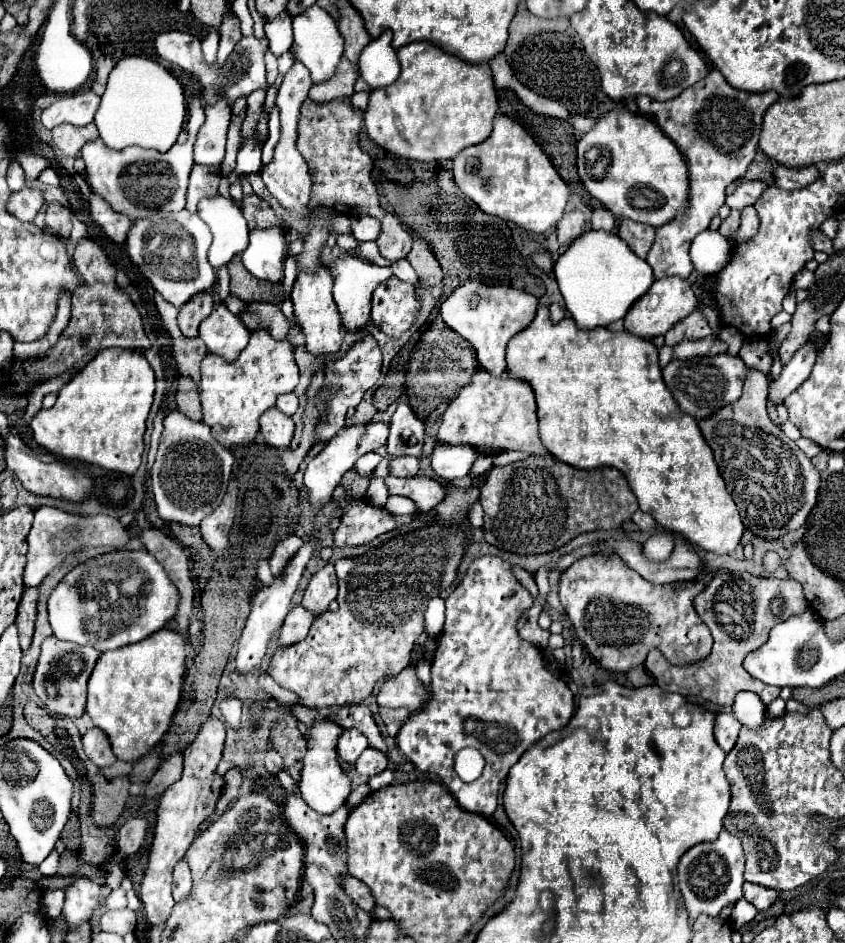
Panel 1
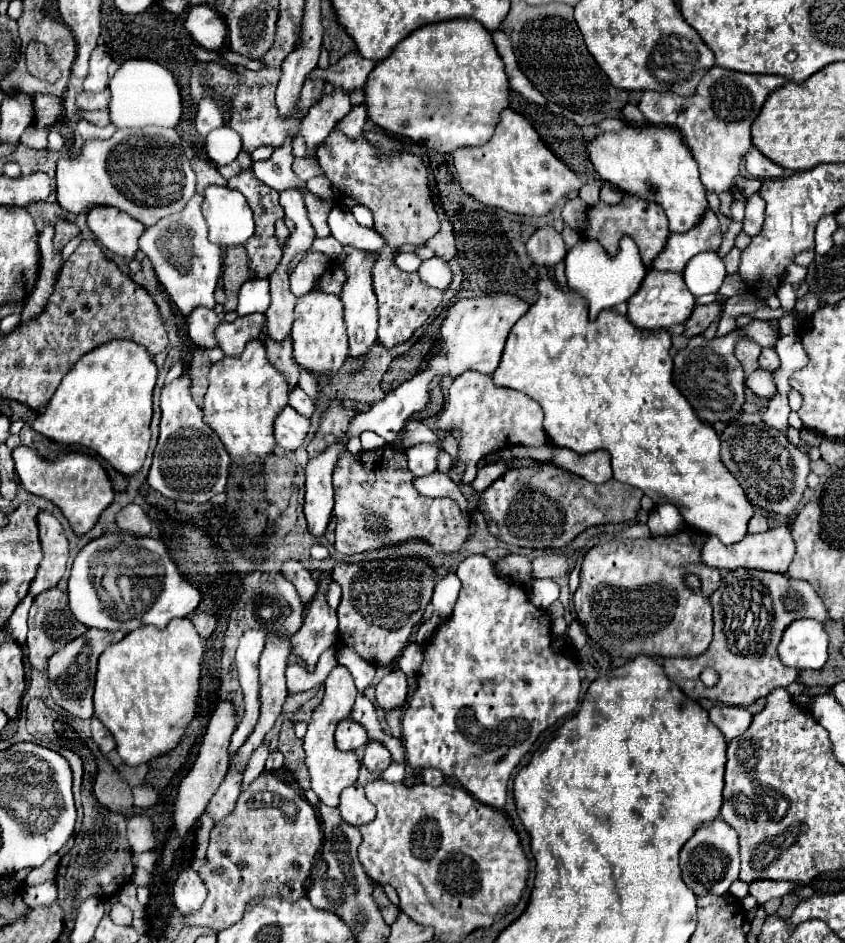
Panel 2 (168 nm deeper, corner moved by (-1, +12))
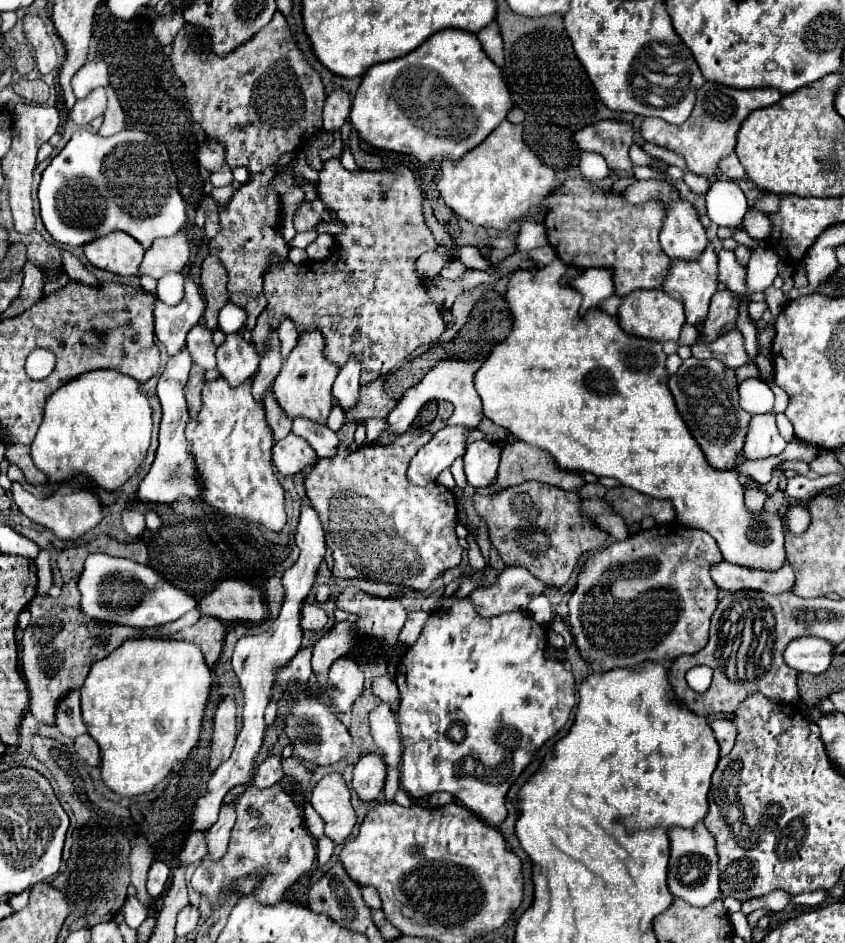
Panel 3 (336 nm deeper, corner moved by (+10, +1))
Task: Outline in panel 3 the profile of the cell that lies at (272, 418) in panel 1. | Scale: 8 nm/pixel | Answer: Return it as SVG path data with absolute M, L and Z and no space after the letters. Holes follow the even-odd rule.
M293 432L287 434L287 438L273 444L273 464L283 476L293 476L309 466L313 466L317 460L315 450L311 450L309 442L295 436Z

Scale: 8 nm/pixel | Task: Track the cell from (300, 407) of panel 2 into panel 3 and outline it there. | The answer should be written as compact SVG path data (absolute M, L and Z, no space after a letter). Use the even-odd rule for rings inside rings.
M299 418L293 420L293 434L305 438L311 448L317 452L317 456L333 456L335 448L339 446L337 434L333 430L329 430L325 424L317 424L317 422L307 422L307 418Z

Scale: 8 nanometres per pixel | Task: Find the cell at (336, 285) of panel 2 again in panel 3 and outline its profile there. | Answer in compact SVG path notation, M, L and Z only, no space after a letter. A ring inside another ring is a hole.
M331 158L325 162L317 180L317 196L319 200L335 210L337 220L347 224L347 230L337 236L333 254L323 262L307 262L305 266L291 266L285 258L283 262L275 260L265 274L265 298L267 308L257 318L255 328L251 330L251 340L261 352L267 340L267 334L275 330L283 318L291 318L299 332L305 330L321 330L327 340L327 356L343 366L345 360L355 354L361 360L363 372L361 382L371 382L379 374L387 374L397 364L407 358L417 346L435 342L443 330L445 322L441 312L431 304L425 294L423 280L415 274L415 260L429 250L437 248L437 242L431 230L425 224L423 216L423 192L417 184L415 174L405 168L403 174L391 170L347 170L343 168L339 158Z

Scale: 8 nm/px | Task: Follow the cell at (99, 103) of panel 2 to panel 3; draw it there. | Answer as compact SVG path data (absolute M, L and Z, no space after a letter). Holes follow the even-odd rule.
M97 88L93 90L87 98L77 100L73 110L71 110L71 120L77 126L85 126L89 124L93 118L103 116L107 108L107 96L105 96L105 88Z

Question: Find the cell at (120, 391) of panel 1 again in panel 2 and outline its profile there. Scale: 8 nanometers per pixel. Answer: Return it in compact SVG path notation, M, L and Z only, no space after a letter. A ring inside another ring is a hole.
M110 341L110 343L98 345L94 351L82 355L74 363L74 367L64 375L46 411L36 417L32 429L60 445L82 445L82 447L94 449L116 471L124 475L132 475L144 465L146 451L150 445L150 421L154 415L154 409L152 409L154 383L156 383L156 365L152 357L146 355L146 351L142 351L136 343Z

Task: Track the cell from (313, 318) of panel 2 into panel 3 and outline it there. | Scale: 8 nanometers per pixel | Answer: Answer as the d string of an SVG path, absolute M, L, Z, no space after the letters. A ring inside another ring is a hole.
M319 330L301 332L295 342L295 348L285 358L281 372L273 382L273 394L289 416L293 418L305 416L313 422L325 424L331 412L331 386L337 378L337 372L339 372L339 366L331 362L325 354L323 334L319 334Z

